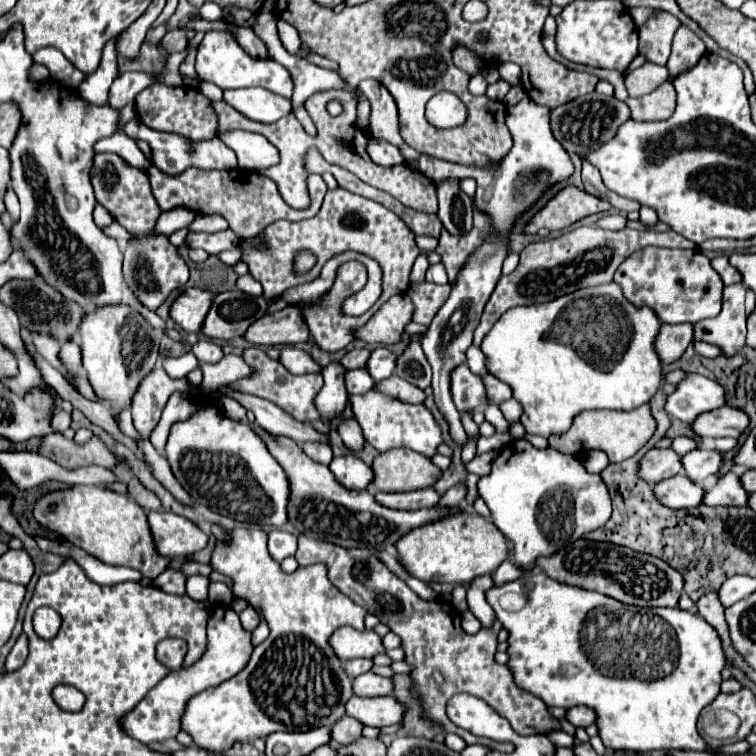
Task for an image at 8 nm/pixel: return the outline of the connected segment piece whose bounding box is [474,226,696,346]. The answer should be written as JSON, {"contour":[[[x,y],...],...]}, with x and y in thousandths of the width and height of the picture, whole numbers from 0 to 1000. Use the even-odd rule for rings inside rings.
{"contour":[[[757,302],[738,315],[720,315],[712,320],[698,323],[688,333],[688,349],[685,354],[672,362],[661,365],[643,407],[635,423],[635,431],[630,434],[627,442],[627,458],[638,455],[638,447],[643,439],[656,429],[656,423],[675,407],[680,405],[698,405],[698,402],[714,402],[714,399],[728,399],[735,397],[738,392],[746,392],[751,386],[759,386],[762,381],[772,378],[788,378],[788,376],[802,376],[810,373],[812,360],[817,352],[841,331],[849,331],[854,325],[878,325],[878,328],[921,328],[913,317],[905,312],[884,304],[884,307],[847,307],[847,304],[817,304],[817,307],[804,307],[796,302]],[[804,344],[804,347],[802,347]]]}

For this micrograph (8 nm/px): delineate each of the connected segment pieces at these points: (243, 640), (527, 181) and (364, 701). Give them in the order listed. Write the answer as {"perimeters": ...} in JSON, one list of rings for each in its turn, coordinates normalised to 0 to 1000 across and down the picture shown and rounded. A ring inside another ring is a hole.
{"perimeters":[[[[284,802],[282,807],[282,813],[275,821],[275,854],[259,878],[243,884],[242,874],[249,860],[243,847],[221,844],[209,851],[206,870],[222,884],[222,892],[188,923],[188,929],[177,939],[159,950],[159,960],[169,974],[180,976],[188,984],[233,976],[233,971],[238,968],[238,947],[249,923],[312,894],[331,873],[331,839],[323,836],[316,813],[300,802]]],[[[693,130],[685,138],[672,140],[669,143],[669,164],[672,164],[672,172],[680,183],[680,193],[677,193],[675,204],[656,220],[624,222],[624,220],[608,220],[608,217],[587,214],[582,209],[571,209],[571,206],[556,206],[553,225],[574,241],[582,241],[593,233],[611,233],[611,235],[622,233],[622,235],[627,235],[632,241],[627,270],[635,278],[646,280],[661,304],[672,307],[680,288],[688,280],[693,280],[704,267],[709,267],[712,259],[725,246],[730,246],[741,238],[749,238],[759,225],[749,198],[730,180],[725,151],[728,151],[728,143],[714,140],[701,130]]],[[[466,921],[455,937],[458,947],[471,950],[481,960],[497,963],[526,958],[534,944],[534,934],[529,934],[519,921],[497,921],[497,923]]]]}

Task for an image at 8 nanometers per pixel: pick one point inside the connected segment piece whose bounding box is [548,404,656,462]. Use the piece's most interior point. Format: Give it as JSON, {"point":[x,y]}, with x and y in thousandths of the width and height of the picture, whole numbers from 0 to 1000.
{"point":[820,574]}

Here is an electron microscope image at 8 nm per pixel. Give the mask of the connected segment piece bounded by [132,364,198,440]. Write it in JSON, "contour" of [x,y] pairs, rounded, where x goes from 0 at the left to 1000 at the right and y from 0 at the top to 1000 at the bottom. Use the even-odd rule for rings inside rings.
{"contour":[[[209,481],[190,500],[190,508],[185,508],[180,524],[175,526],[175,553],[177,553],[180,571],[190,582],[196,582],[201,569],[206,566],[209,556],[212,556],[212,548],[217,542],[217,534],[220,534],[222,524],[230,517],[249,521],[249,519],[261,515],[262,512],[254,511],[245,499],[229,503],[217,492],[217,487]]]}

